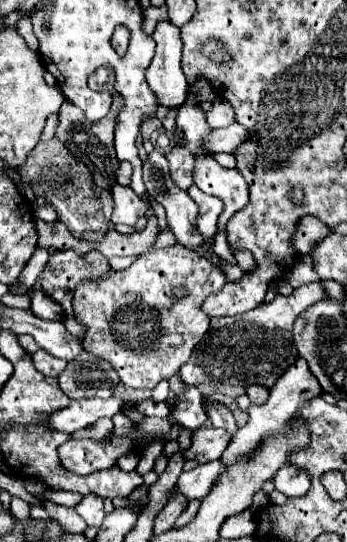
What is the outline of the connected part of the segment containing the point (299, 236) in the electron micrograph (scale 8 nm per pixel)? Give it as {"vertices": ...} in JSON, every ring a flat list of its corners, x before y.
{"vertices":[[305,215,300,218,300,224,296,226,296,232,290,238,290,244,294,246,294,250,298,254,308,254,312,250,312,246,318,240,322,240,328,232,330,232,330,228,326,224,322,224,316,216]]}

